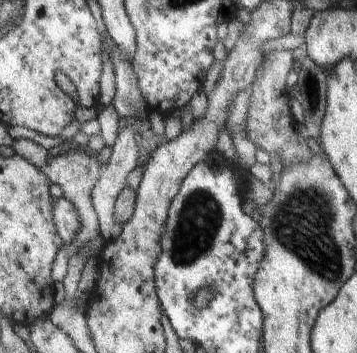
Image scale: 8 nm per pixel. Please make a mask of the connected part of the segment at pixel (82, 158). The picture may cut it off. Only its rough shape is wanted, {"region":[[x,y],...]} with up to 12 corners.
{"region":[[70,150],[39,167],[81,217],[68,255],[101,236],[93,189],[103,166]]}

